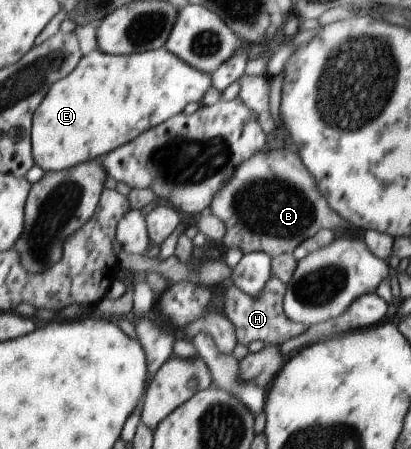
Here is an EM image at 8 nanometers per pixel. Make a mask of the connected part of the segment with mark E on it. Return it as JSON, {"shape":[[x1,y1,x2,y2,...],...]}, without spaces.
{"shape":[[165,46,132,54,106,54,95,49,83,56,78,67,68,77,57,81,33,117,30,136,33,156,44,172,64,171,91,160,99,159,113,149,134,140,142,132,178,115,191,103,202,99,211,87,211,75,192,69]]}

